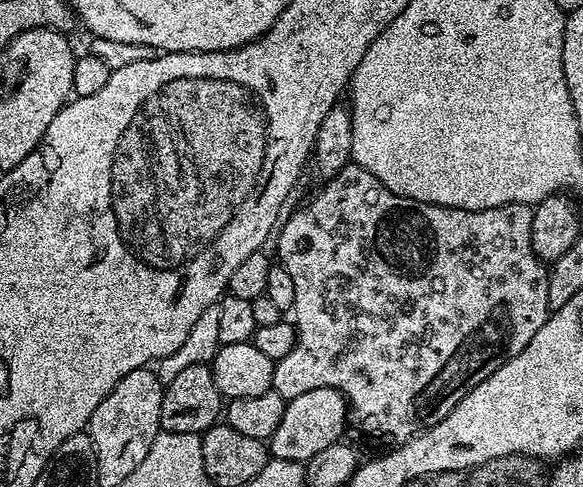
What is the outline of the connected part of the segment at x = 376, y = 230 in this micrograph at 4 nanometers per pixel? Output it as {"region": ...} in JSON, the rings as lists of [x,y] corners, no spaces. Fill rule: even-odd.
{"region":[[[356,164],[344,166],[334,178],[328,179],[325,186],[313,199],[309,206],[297,210],[289,219],[280,223],[277,238],[277,254],[279,264],[287,268],[291,280],[295,283],[295,304],[291,311],[292,321],[297,328],[295,348],[283,356],[283,360],[273,363],[273,389],[279,396],[291,399],[303,396],[311,388],[335,388],[345,397],[351,418],[369,438],[378,438],[385,444],[410,442],[417,434],[430,430],[439,420],[443,420],[487,376],[491,376],[505,363],[506,358],[519,356],[527,344],[531,344],[531,336],[543,328],[543,324],[551,313],[547,300],[549,284],[549,266],[535,256],[531,248],[531,220],[533,206],[527,204],[503,204],[499,208],[486,210],[460,210],[450,206],[436,206],[419,200],[411,200],[391,192],[382,186],[367,168]]]}

